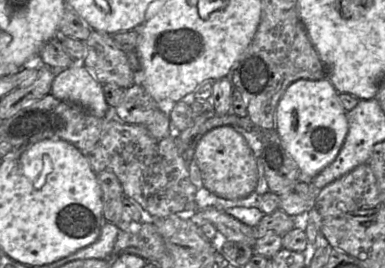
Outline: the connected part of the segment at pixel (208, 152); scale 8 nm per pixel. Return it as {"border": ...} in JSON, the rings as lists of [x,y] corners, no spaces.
{"border":[[[231,125],[218,126],[206,132],[196,145],[195,161],[204,187],[221,198],[245,198],[257,188],[257,159],[245,138]]]}

